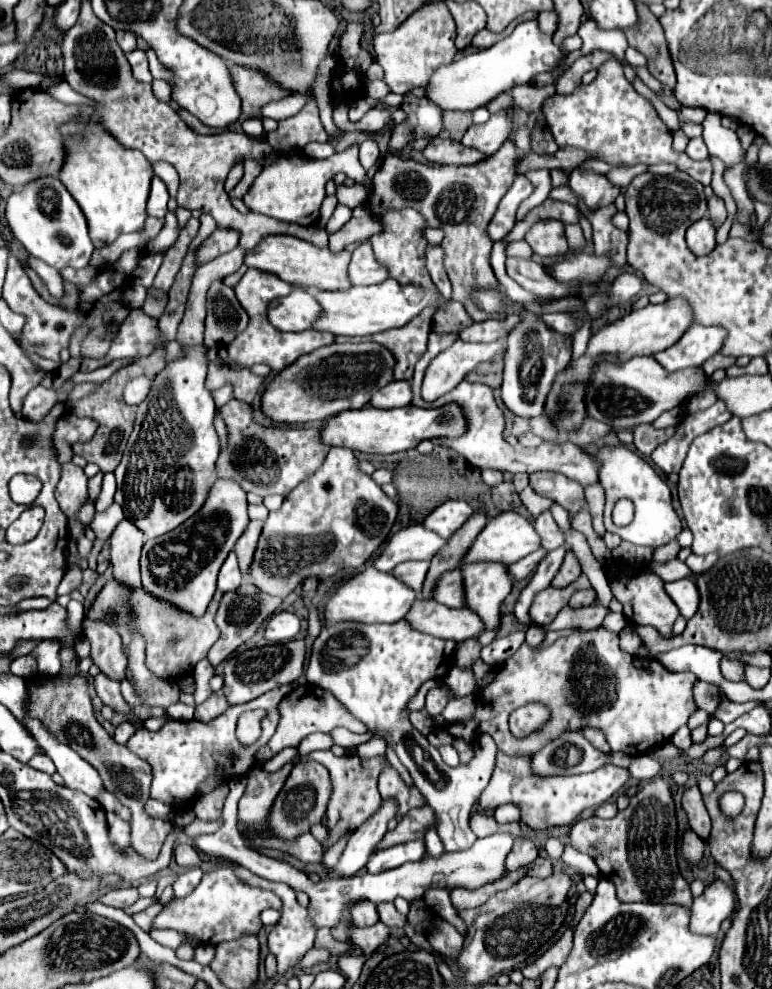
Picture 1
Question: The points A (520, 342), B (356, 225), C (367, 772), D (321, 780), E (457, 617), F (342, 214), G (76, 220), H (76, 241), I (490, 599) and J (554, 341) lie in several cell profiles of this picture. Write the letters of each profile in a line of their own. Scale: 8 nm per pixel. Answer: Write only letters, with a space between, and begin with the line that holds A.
A J
B
C
D
E
F
G H
I

